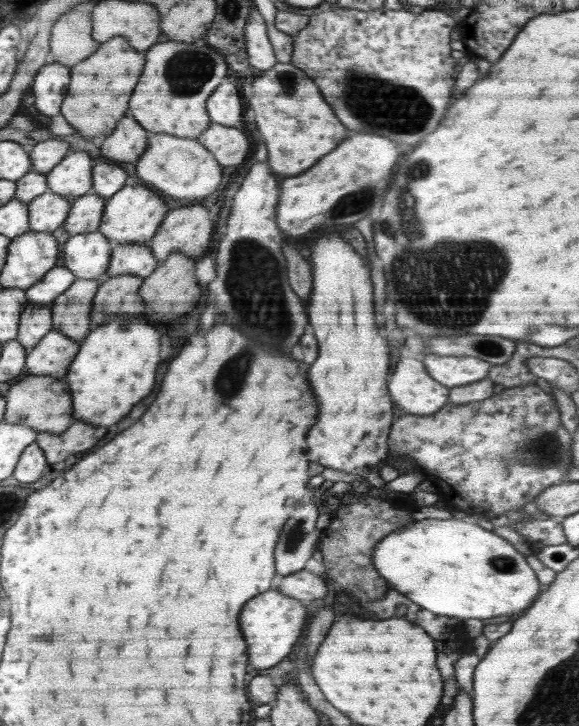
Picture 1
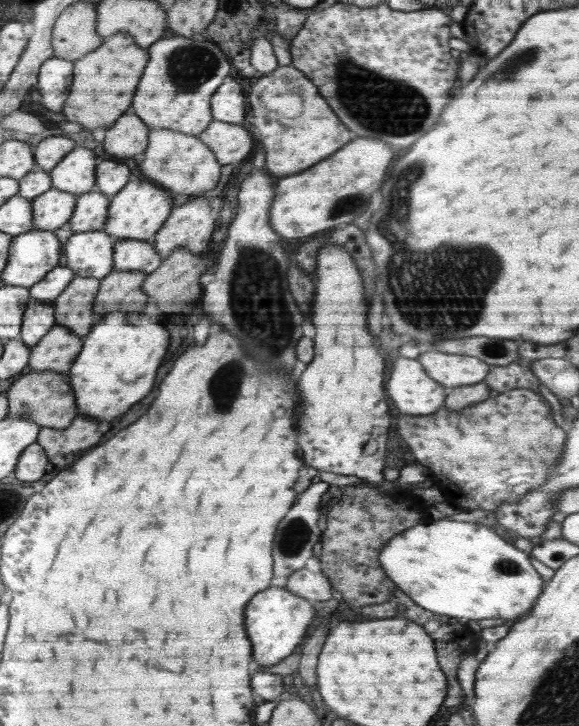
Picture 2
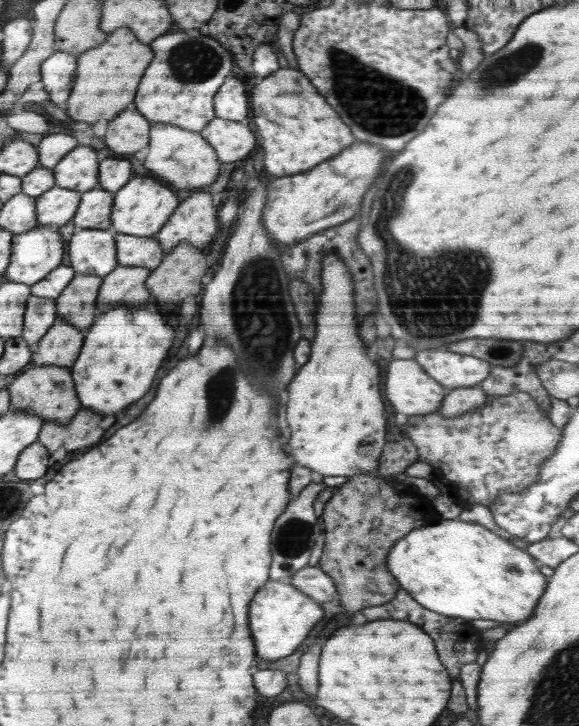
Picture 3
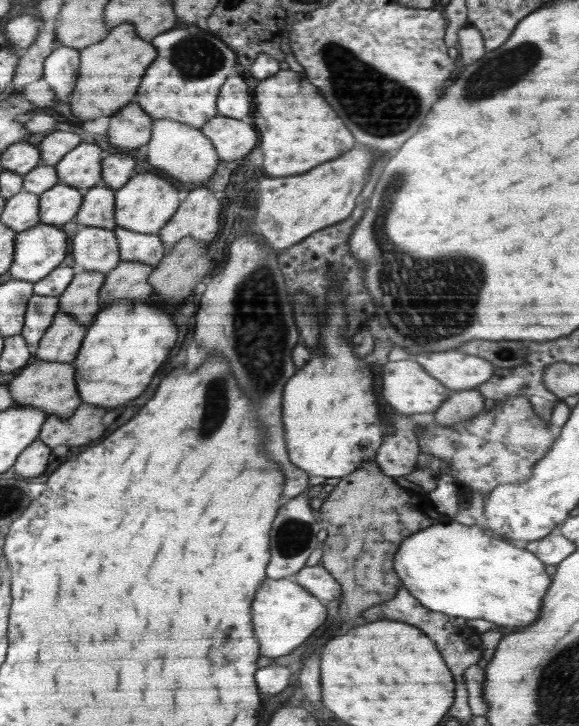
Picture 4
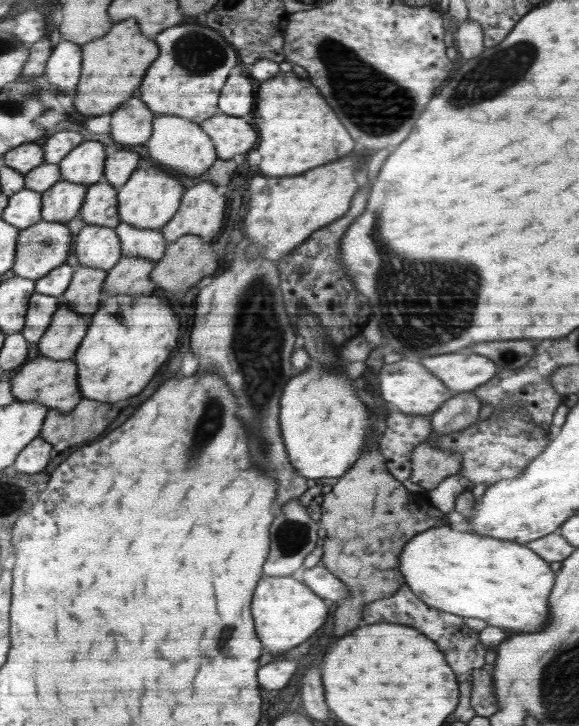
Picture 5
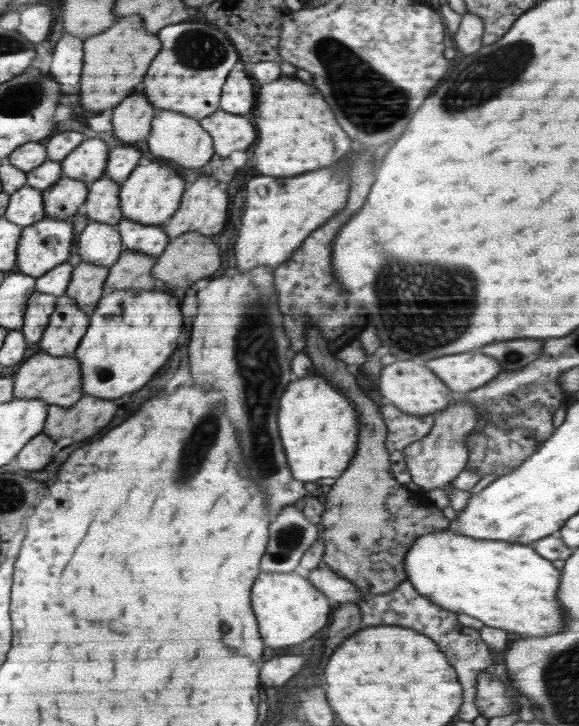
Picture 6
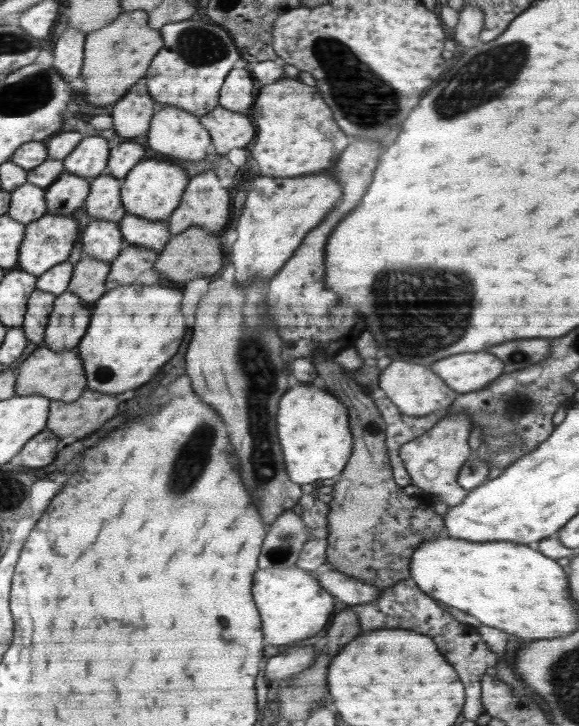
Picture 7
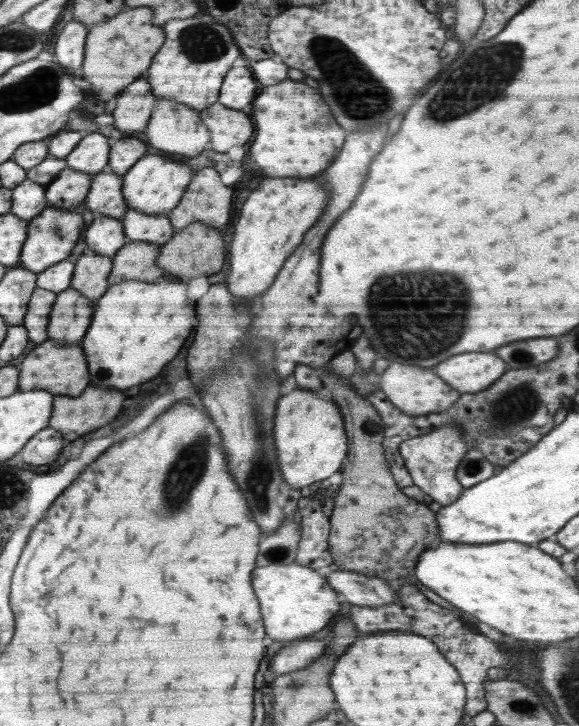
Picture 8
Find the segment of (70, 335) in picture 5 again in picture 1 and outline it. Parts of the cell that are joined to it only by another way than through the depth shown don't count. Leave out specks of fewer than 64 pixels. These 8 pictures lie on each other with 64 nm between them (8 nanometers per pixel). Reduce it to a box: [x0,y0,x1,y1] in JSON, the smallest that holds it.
[26,330,80,380]

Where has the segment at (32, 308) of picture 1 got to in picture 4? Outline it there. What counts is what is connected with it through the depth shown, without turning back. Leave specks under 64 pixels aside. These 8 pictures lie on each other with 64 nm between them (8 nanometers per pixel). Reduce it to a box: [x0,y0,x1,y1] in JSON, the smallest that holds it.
[21,294,59,356]

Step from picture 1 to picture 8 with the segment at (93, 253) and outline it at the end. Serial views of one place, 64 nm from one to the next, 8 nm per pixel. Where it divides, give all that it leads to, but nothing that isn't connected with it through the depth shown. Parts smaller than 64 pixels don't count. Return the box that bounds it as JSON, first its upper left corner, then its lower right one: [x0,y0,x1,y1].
[81,212,128,259]

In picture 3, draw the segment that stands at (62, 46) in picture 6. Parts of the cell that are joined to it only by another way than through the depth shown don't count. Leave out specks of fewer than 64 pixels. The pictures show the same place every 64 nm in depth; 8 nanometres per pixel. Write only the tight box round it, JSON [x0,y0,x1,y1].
[40,51,77,108]

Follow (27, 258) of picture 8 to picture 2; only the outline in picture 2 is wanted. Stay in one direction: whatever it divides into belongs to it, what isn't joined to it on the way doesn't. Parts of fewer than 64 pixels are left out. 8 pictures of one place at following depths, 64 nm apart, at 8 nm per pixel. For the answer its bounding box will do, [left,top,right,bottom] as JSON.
[2,229,62,288]

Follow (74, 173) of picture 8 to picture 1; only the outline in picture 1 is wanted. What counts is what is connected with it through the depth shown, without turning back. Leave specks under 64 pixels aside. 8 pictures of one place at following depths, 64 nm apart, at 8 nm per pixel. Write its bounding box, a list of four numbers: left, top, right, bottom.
[29,191,72,232]

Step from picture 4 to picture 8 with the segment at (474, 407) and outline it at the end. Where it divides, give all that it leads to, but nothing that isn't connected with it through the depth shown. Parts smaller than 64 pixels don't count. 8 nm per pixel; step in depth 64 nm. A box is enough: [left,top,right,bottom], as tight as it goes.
[399,423,470,505]

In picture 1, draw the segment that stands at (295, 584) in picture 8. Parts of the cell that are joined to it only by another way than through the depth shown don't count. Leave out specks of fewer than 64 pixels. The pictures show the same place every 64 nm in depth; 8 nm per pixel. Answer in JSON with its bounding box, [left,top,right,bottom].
[240,589,308,670]

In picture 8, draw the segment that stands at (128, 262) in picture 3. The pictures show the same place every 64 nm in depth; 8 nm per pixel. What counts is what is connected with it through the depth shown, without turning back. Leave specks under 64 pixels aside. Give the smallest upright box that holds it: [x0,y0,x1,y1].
[122,209,175,248]

